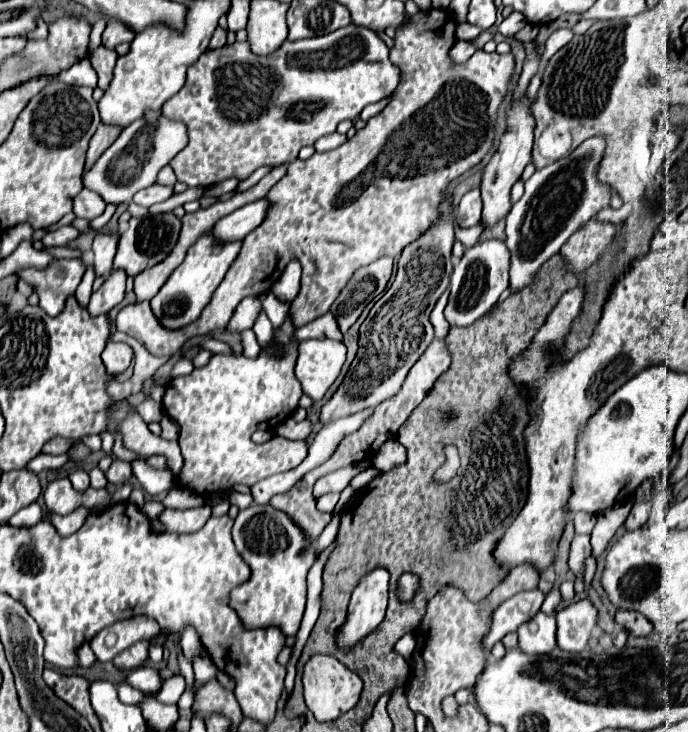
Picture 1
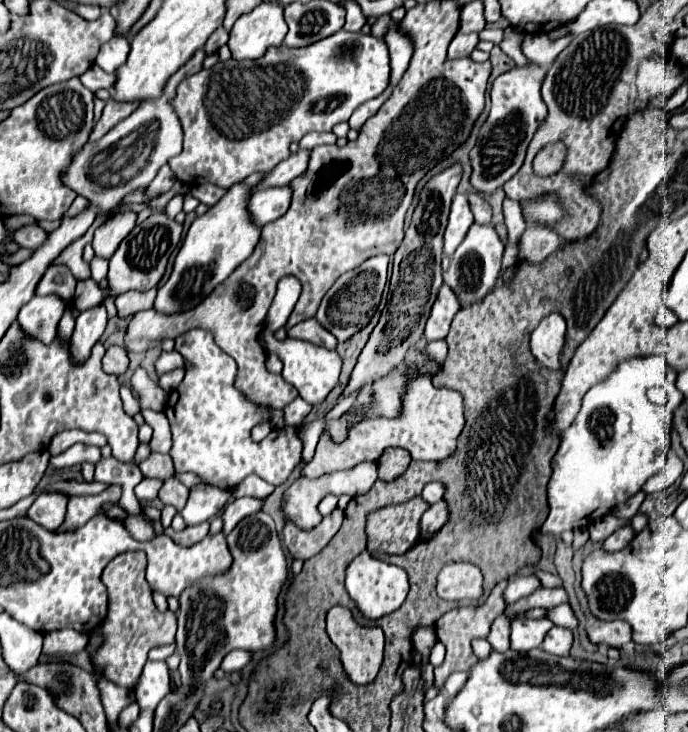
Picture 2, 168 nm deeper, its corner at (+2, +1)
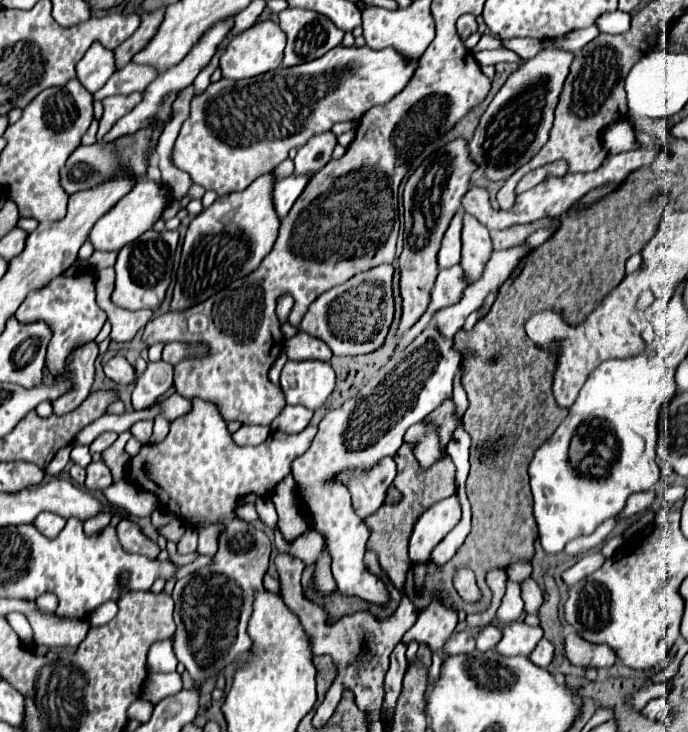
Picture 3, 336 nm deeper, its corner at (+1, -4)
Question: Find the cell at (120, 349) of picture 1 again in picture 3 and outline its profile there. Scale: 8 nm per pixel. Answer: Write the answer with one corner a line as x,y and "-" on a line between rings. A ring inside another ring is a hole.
113,356
107,364
105,364
105,374
115,380
117,384
131,384
135,378
135,370
133,366
123,358
123,356

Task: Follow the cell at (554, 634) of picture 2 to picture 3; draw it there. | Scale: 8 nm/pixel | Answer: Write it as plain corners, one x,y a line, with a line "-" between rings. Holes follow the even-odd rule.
543,638
543,640
535,646
535,650
531,652
529,660
535,662
535,664
541,664
541,666
545,668
545,666
551,664
551,660
553,660
553,652
555,652
553,644
551,644
547,638

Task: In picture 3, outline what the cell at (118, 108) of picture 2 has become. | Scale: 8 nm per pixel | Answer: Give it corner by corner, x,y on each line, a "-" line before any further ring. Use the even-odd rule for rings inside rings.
135,92
135,94
129,94
129,96
109,96
109,98
105,98
97,140
101,140
113,128
113,124
119,118
123,118
125,114
129,114
141,100
143,100
141,92

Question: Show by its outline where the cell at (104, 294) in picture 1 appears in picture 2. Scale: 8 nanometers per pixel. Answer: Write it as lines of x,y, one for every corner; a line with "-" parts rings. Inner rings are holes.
96,307
92,311
82,311
74,333
70,337
70,361
72,363
84,363
94,347
94,343
98,343
98,339
102,337
104,329
106,329
106,309
104,307

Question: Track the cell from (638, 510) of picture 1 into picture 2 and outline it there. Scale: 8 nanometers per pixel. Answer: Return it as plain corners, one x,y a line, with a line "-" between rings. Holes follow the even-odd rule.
626,525
626,527
622,527
622,529
618,529
614,535
610,535
604,543
602,543
602,551
606,551
606,553
614,553
614,551
620,551
620,549
624,549
630,541
632,541
632,537
634,537
634,531
632,531
632,527
630,525

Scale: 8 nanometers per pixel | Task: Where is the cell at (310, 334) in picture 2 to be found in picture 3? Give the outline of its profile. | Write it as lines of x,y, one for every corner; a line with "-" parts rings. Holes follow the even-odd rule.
305,332
295,334
285,346
289,360
331,360
331,348
323,340

